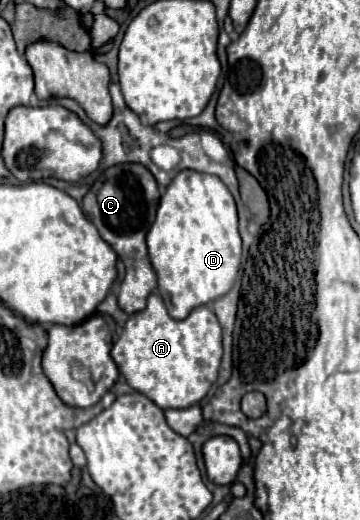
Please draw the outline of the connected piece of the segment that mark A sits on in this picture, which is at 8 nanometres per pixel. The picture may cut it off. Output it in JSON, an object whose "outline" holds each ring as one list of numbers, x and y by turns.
{"outline":[[152,293,146,309,126,321,120,339,112,347,112,359,134,391,152,399,160,409,184,409,200,403,218,377,222,329,214,311,204,305,182,321,172,319,162,297]]}

